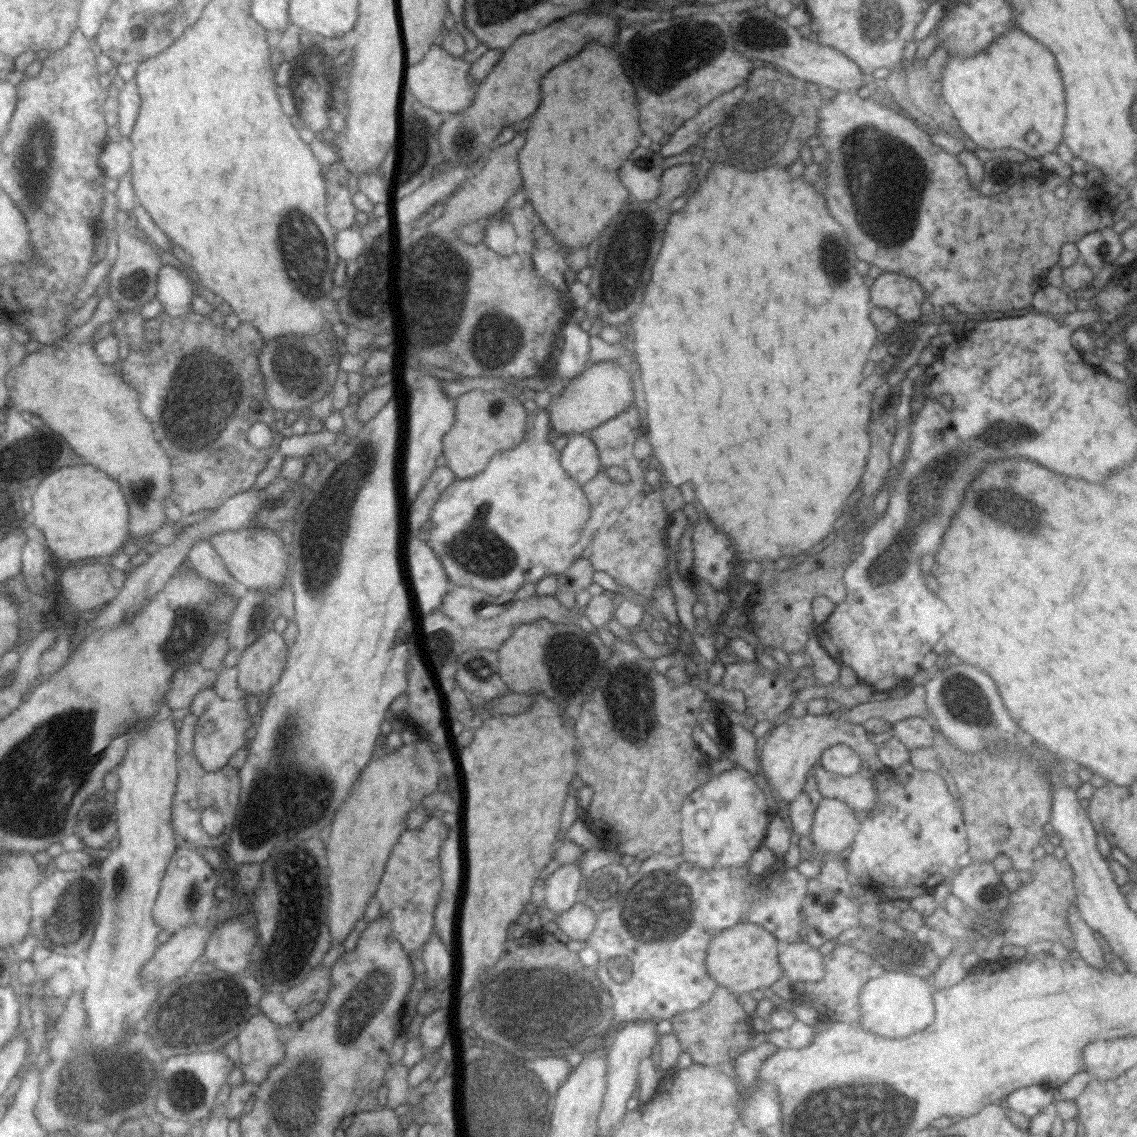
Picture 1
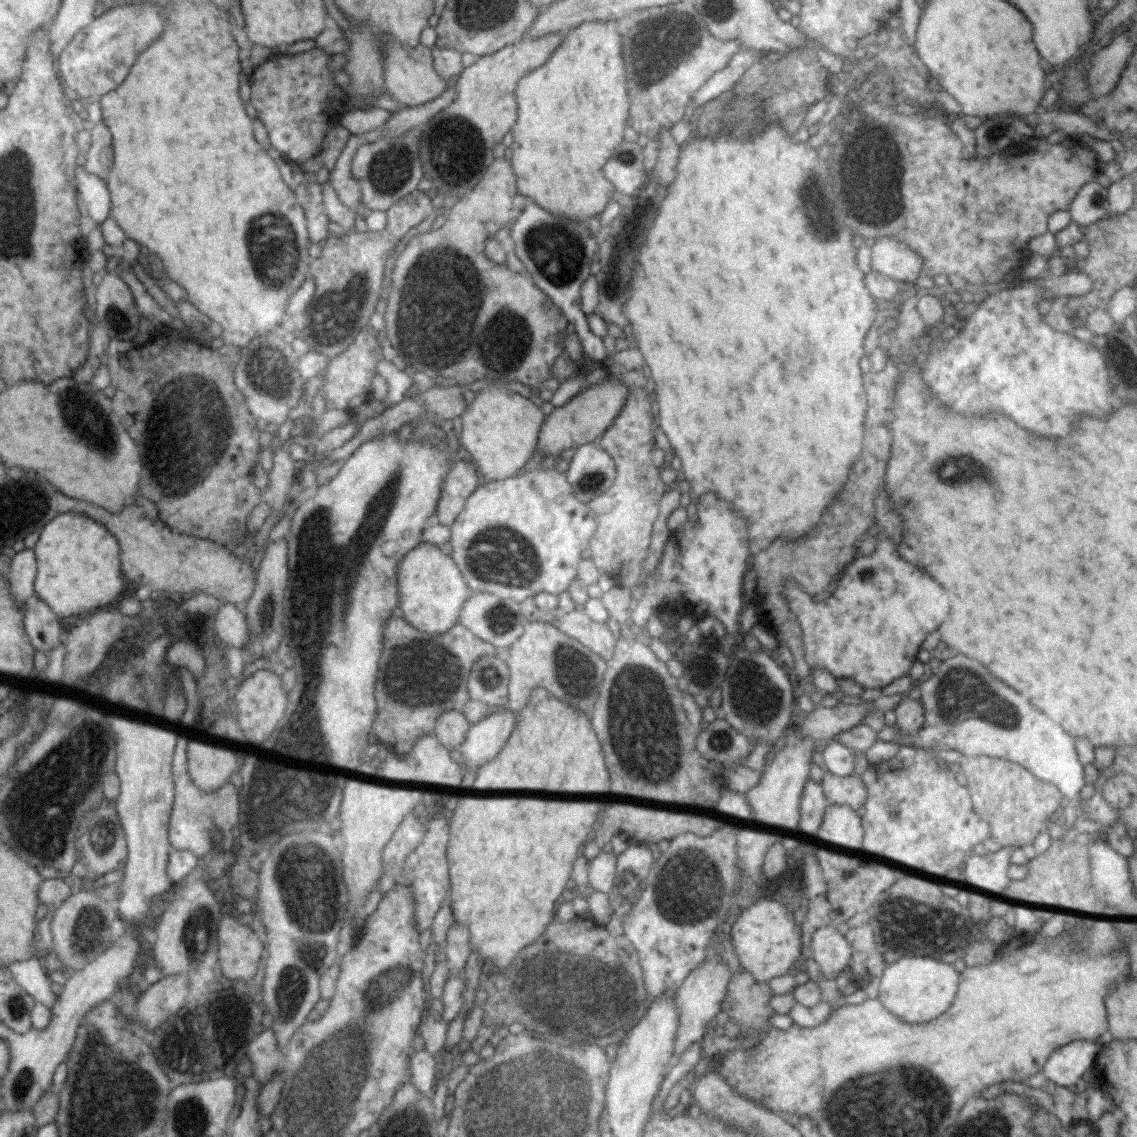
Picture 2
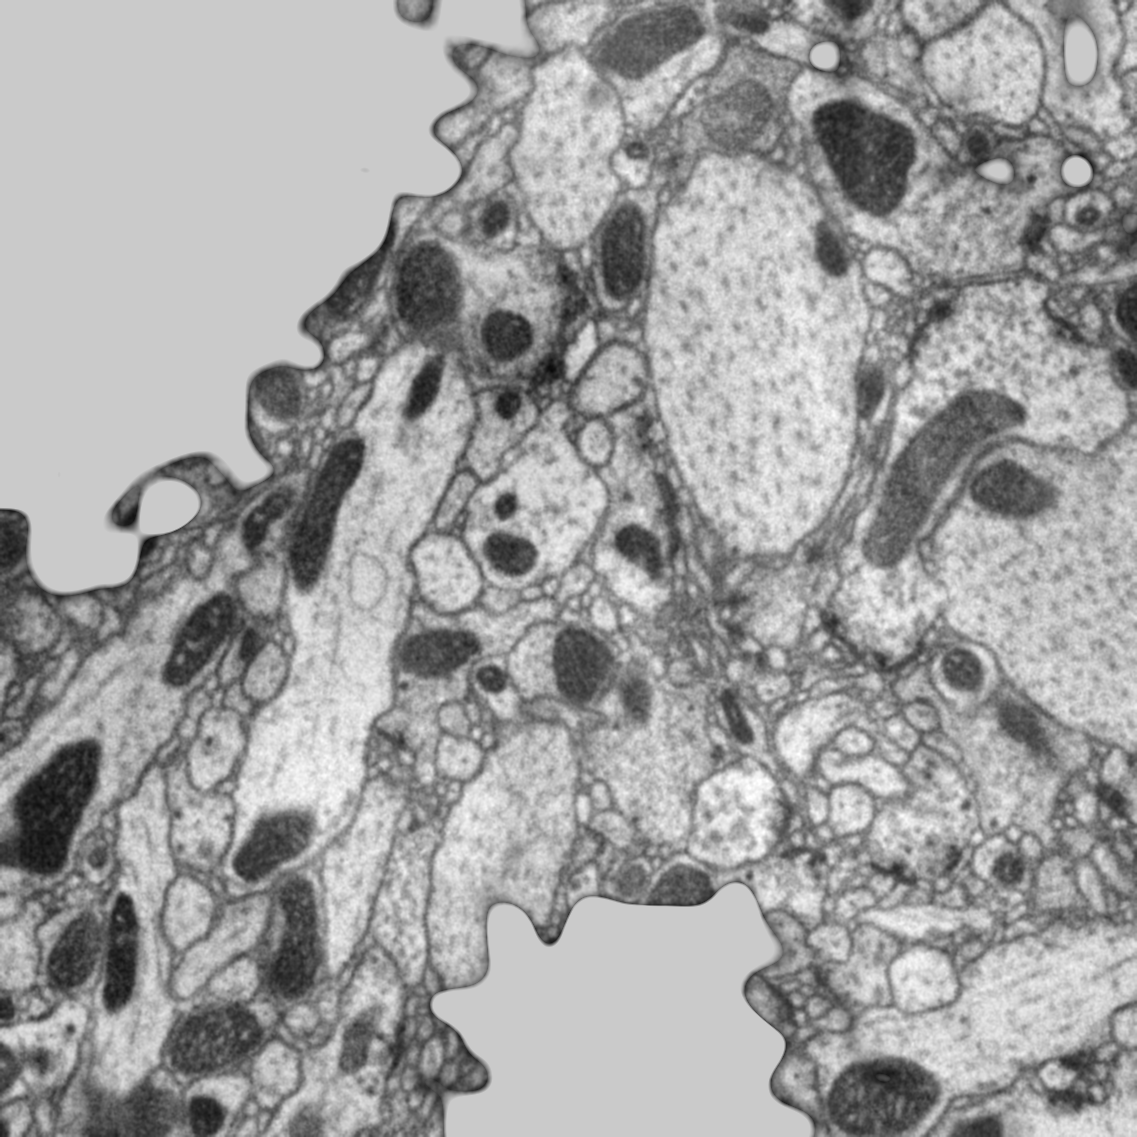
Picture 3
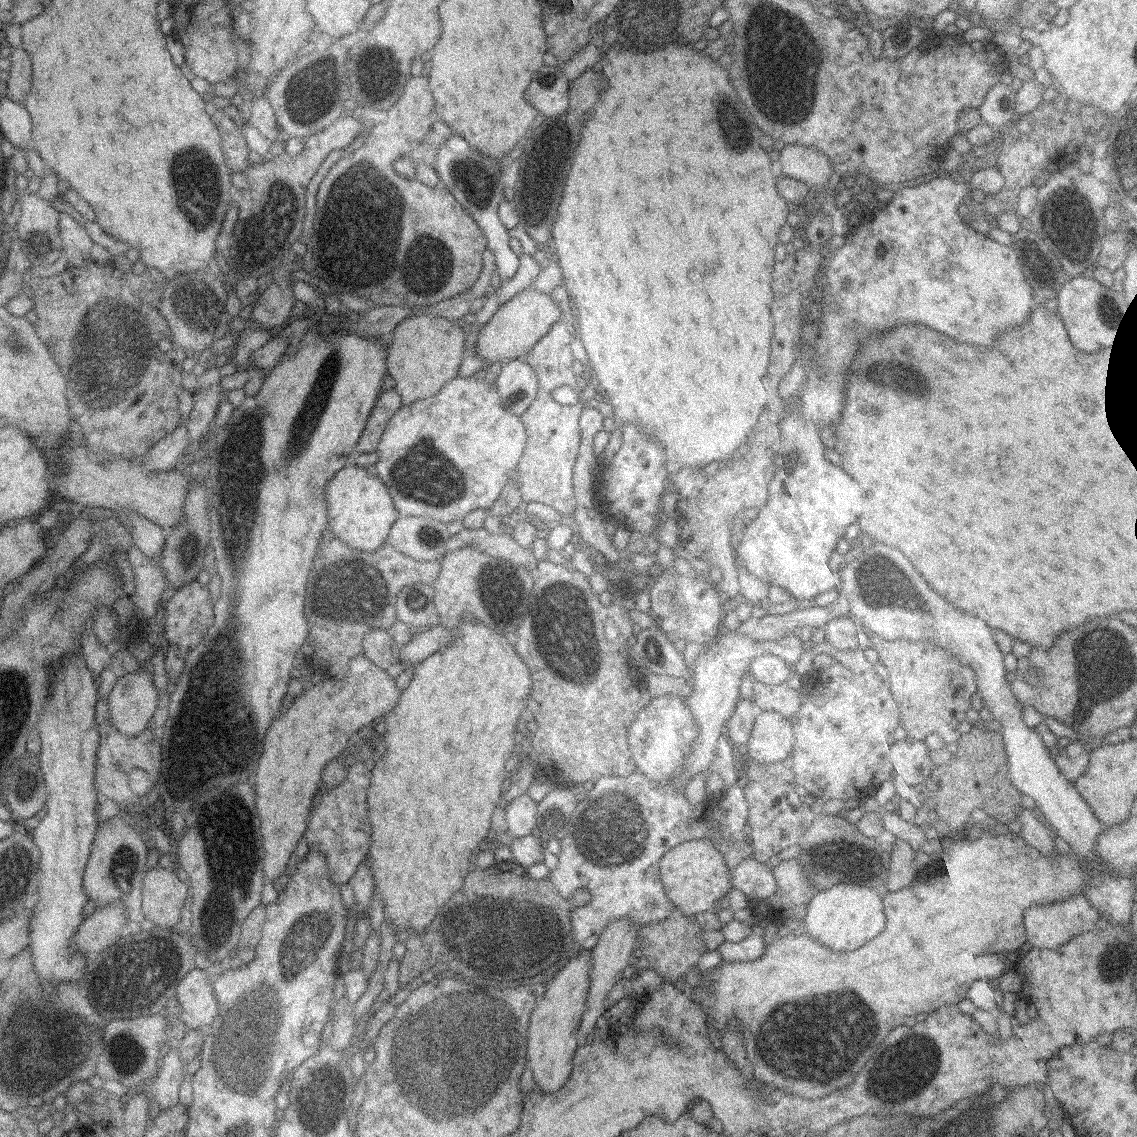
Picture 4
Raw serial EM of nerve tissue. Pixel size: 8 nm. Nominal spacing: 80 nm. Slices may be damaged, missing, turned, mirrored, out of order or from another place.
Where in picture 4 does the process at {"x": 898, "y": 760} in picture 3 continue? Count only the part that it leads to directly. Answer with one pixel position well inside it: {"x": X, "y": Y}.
{"x": 716, "y": 683}

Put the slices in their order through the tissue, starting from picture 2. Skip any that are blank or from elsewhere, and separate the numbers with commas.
2, 4, 1, 3

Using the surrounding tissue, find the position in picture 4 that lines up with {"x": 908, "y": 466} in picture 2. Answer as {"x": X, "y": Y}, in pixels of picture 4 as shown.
{"x": 822, "y": 364}

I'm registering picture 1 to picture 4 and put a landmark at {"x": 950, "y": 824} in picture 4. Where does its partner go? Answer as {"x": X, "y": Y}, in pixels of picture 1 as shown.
{"x": 1013, "y": 949}

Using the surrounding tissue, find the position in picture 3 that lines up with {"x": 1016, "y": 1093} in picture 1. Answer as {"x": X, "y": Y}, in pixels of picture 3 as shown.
{"x": 1044, "y": 1065}

